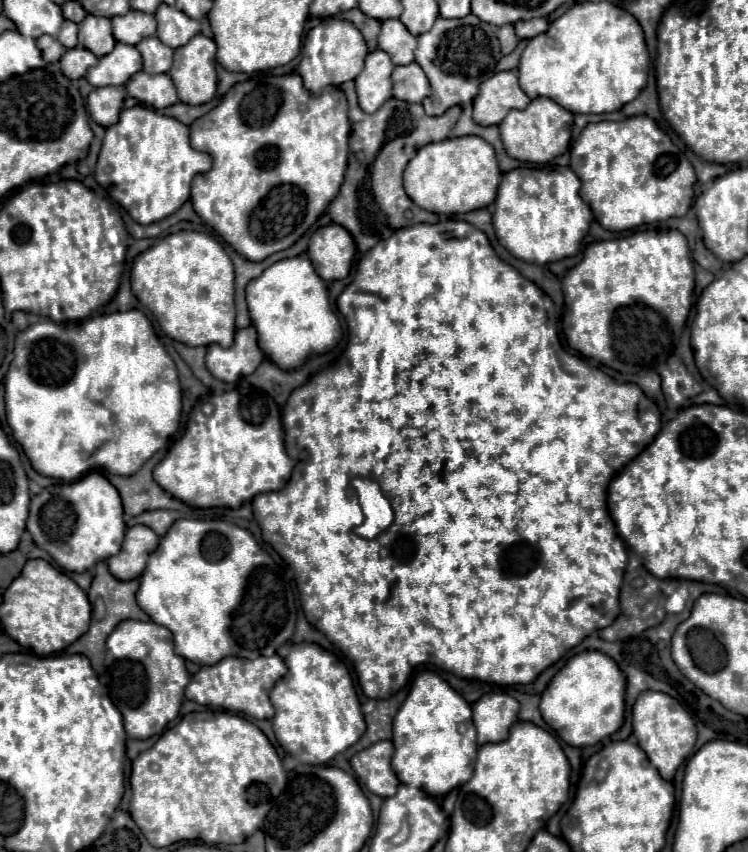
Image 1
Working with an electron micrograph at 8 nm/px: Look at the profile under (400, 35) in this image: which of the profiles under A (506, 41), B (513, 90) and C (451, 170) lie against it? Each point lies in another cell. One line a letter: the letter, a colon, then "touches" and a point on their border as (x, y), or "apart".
A: apart
B: apart
C: apart

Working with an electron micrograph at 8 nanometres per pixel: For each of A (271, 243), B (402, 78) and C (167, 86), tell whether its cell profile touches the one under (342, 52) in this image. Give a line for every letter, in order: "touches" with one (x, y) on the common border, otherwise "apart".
A: touches (311, 91)
B: apart
C: apart

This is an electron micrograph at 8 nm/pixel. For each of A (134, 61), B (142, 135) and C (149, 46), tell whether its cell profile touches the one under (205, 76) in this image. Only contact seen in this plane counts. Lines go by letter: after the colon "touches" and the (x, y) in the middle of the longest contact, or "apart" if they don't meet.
A: apart
B: apart
C: touches (172, 60)

